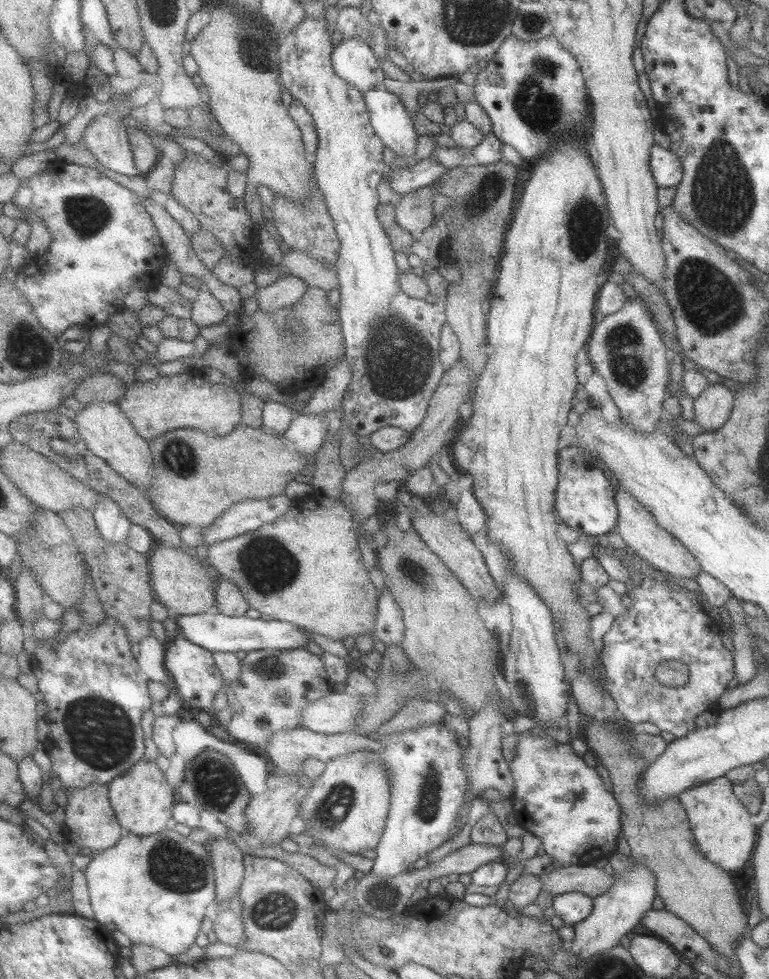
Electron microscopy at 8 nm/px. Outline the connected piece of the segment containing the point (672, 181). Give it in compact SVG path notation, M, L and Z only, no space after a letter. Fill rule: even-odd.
M653 144L649 154L649 169L657 187L676 187L682 180L681 162L671 150Z

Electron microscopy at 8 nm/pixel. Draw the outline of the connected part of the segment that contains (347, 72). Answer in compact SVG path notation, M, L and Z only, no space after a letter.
M352 38L345 42L342 40L331 54L331 64L335 69L335 74L344 78L347 82L354 84L361 92L367 93L388 77L382 69L380 59L374 53L374 50L360 38Z

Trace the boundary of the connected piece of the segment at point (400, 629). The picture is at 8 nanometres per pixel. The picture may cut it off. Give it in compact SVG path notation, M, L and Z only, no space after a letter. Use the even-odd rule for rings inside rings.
M385 585L379 597L380 611L377 618L377 631L375 631L375 639L385 646L402 646L405 641L403 611L394 598L391 588Z

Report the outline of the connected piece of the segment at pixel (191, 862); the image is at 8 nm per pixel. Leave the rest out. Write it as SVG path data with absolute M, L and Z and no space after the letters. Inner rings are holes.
M173 826L151 836L127 830L114 847L93 852L83 872L97 922L113 924L132 944L150 944L171 956L195 944L209 906L217 902L216 868L208 844L187 838Z

